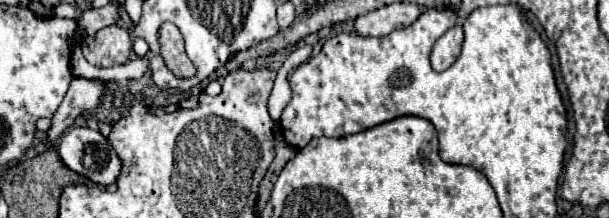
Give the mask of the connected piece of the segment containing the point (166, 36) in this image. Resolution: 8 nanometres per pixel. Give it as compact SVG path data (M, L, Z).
M165 22L159 28L159 46L161 46L161 58L165 66L177 76L177 78L193 78L197 74L195 66L185 54L185 42L179 32L179 28L171 22Z

